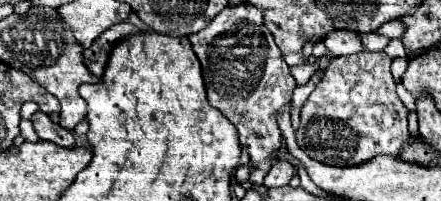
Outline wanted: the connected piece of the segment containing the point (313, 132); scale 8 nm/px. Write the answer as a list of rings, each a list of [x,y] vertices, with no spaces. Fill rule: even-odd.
[[[362,51],[358,55],[336,57],[326,67],[322,79],[318,81],[316,89],[306,99],[300,111],[300,127],[296,131],[296,141],[308,157],[332,167],[348,167],[366,163],[376,155],[400,155],[402,145],[410,139],[408,109],[396,95],[396,81],[390,73],[390,63],[392,61],[384,51]]]

